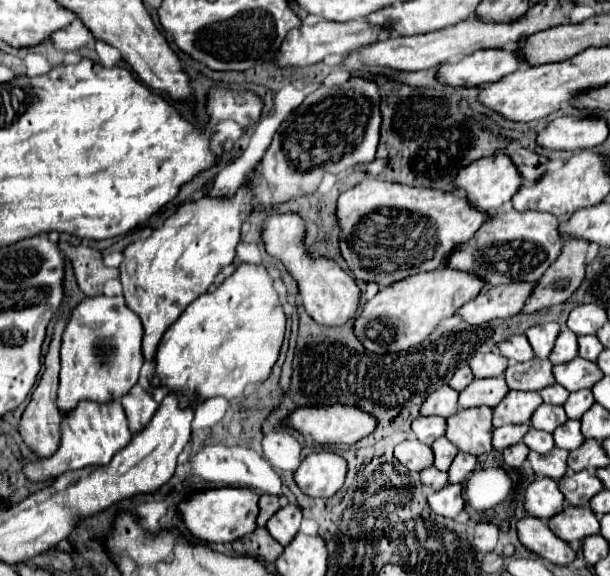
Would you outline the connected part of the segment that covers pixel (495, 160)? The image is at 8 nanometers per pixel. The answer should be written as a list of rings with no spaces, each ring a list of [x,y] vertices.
[[[508,154],[484,156],[462,168],[456,186],[468,192],[468,200],[480,210],[496,210],[522,186],[522,176]]]

